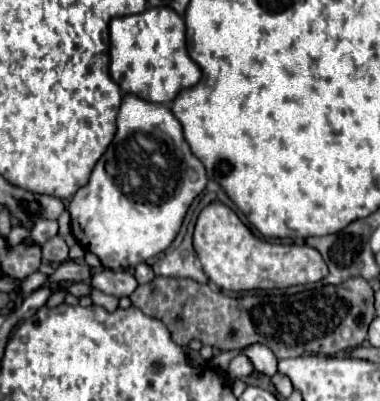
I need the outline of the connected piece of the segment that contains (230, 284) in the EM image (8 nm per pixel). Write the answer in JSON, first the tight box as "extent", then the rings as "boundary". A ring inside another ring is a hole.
{"extent":[194,202,328,292],"boundary":[[[212,202],[200,212],[194,228],[194,250],[210,282],[226,292],[288,288],[318,282],[328,274],[318,250],[306,244],[270,244],[260,240],[222,202]]]}

